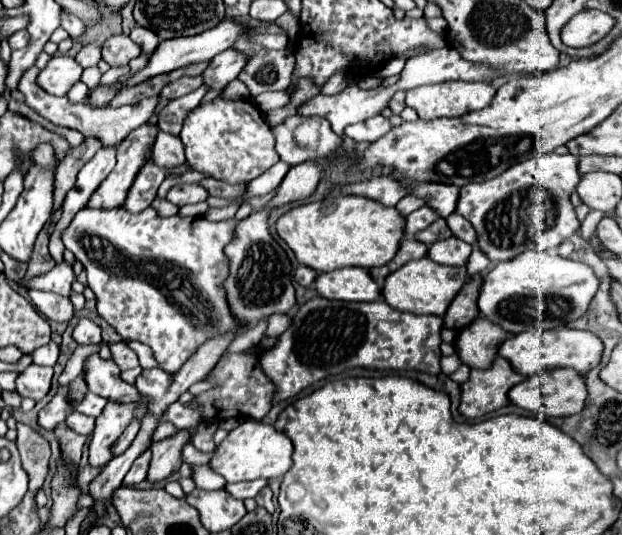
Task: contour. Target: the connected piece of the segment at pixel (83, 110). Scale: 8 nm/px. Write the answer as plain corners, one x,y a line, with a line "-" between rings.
32,66
22,74
22,80
18,82
18,90
24,94
24,102
38,112
42,118
50,120
56,126
66,126
72,130
82,132
86,138
96,138
102,142
102,146
118,146
134,128
146,124
150,120
150,116
154,114
156,102
158,98
144,98
138,104
132,106
120,106
120,108
90,108
88,104
70,104
70,100
66,96
56,98
46,94
38,84
36,84
36,76
38,76
38,68

